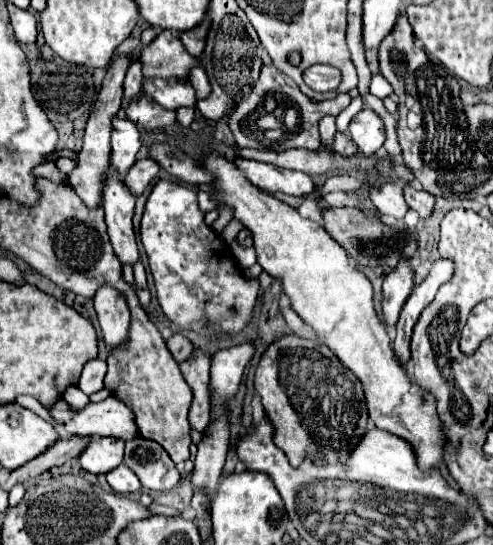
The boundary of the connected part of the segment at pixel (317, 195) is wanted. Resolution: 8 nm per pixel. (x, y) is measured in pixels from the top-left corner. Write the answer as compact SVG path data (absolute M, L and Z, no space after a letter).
M345 173L330 176L324 186L309 195L303 196L304 199L318 202L321 198L325 198L330 192L341 190L356 190L361 186L358 180L352 181L352 176L346 176Z

